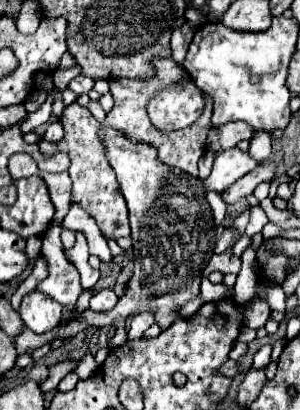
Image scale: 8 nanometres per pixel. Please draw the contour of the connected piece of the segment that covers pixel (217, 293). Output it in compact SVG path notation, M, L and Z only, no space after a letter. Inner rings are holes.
M203 279L201 283L201 297L205 303L209 301L221 301L225 297L231 297L233 295L233 287L225 287L223 283L221 285L213 285L209 279Z

